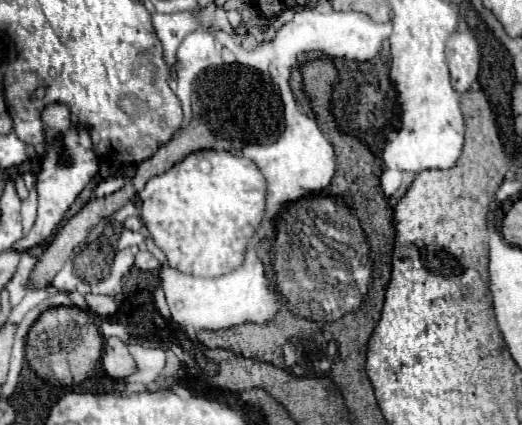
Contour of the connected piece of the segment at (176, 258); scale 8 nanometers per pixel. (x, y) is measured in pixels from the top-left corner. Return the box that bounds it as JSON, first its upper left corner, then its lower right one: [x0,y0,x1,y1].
[139,151,265,277]

